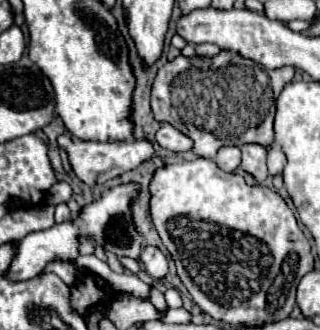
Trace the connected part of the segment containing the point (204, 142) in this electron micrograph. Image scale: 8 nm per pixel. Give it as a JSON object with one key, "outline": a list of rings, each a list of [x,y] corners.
{"outline":[[[220,51],[216,57],[194,57],[194,59],[186,59],[180,55],[174,61],[168,61],[162,69],[158,69],[158,75],[152,85],[152,113],[156,121],[170,123],[186,137],[190,137],[194,141],[192,151],[198,157],[214,159],[218,149],[224,145],[242,147],[246,143],[258,143],[268,149],[274,141],[272,121],[276,113],[276,99],[284,89],[284,85],[292,81],[292,77],[294,77],[294,67],[266,71],[258,63],[242,59],[240,55],[232,55],[230,51]]]}

